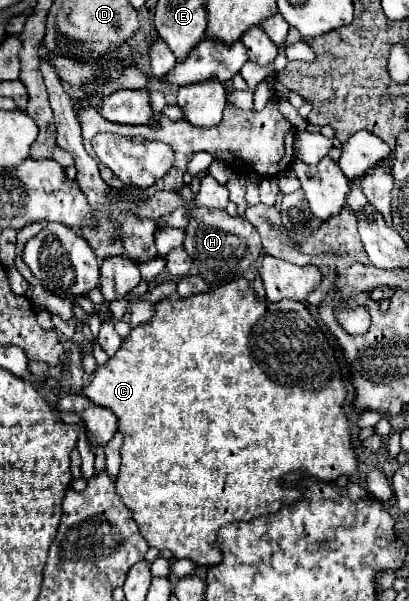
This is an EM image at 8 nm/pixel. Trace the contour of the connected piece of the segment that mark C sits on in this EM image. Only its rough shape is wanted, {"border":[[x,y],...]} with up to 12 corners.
{"border":[[238,277],[162,299],[84,395],[140,535],[358,467],[342,351]]}

